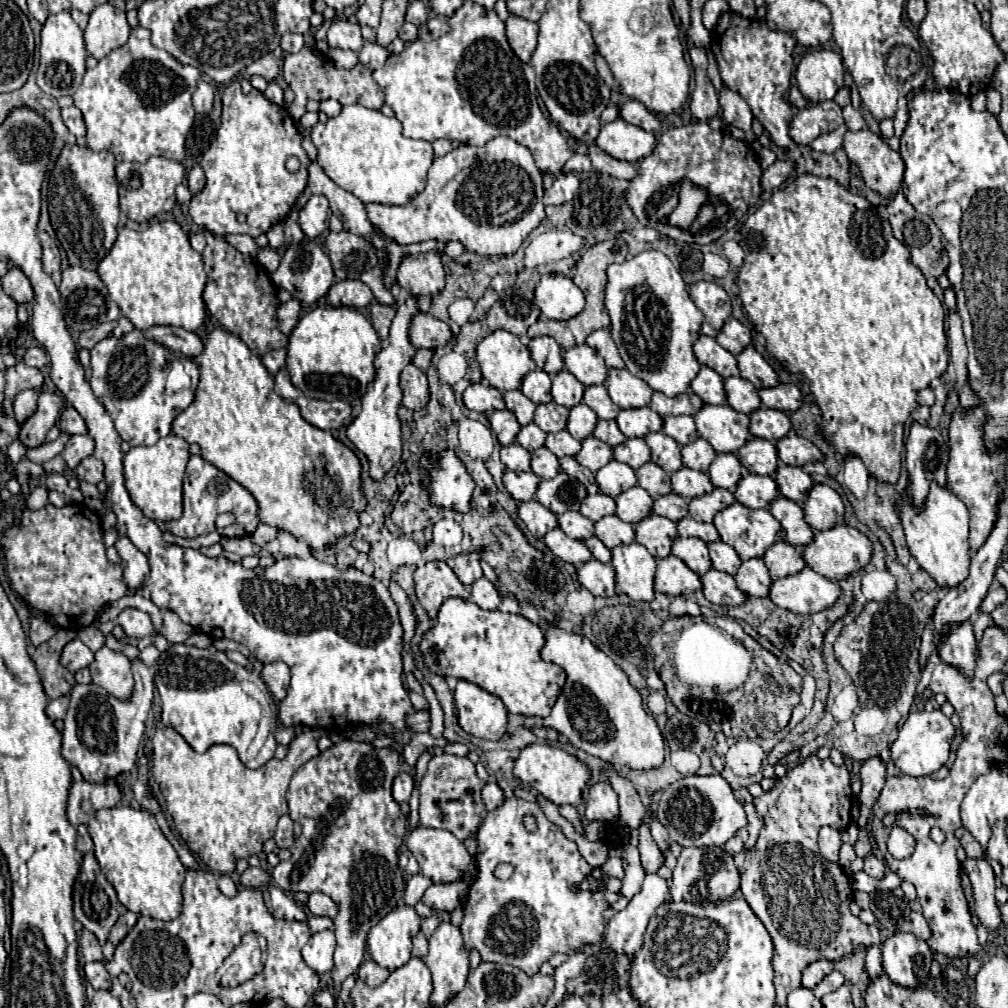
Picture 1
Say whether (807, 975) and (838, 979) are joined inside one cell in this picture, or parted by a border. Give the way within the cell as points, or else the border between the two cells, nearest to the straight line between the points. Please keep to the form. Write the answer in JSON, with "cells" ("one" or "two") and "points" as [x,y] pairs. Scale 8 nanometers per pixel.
{"cells":"two","points":[[813,990],[828,974],[830,974],[830,972],[833,972],[835,969]]}

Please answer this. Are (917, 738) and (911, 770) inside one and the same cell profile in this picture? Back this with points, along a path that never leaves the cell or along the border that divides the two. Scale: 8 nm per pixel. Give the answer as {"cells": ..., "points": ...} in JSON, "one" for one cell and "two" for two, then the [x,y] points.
{"cells":"one","points":[[913,754]]}

